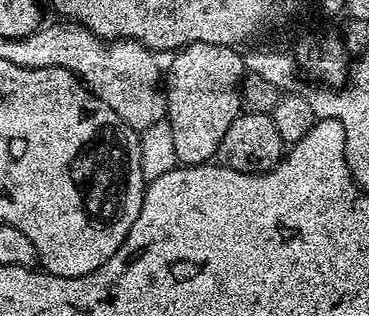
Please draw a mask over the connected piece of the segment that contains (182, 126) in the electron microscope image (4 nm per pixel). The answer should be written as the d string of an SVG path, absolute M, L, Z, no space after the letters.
M190 43L175 54L172 65L164 72L166 119L172 129L172 142L179 164L197 165L211 162L218 154L220 141L224 141L224 133L228 133L228 125L232 125L232 121L240 113L239 88L244 78L244 59L236 52L234 47L224 45Z

